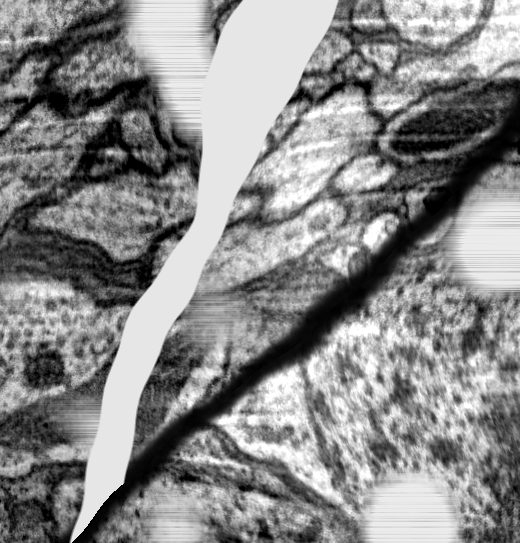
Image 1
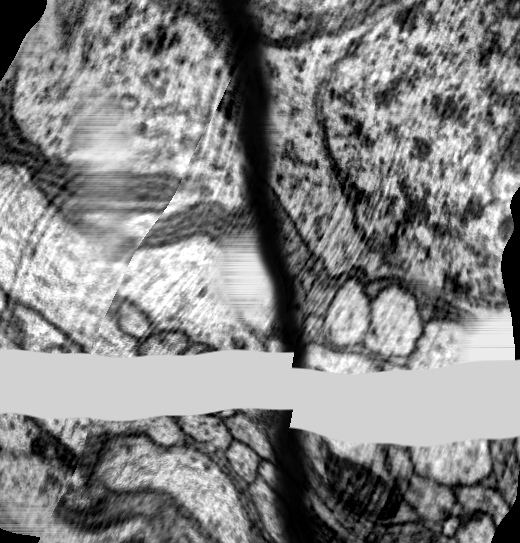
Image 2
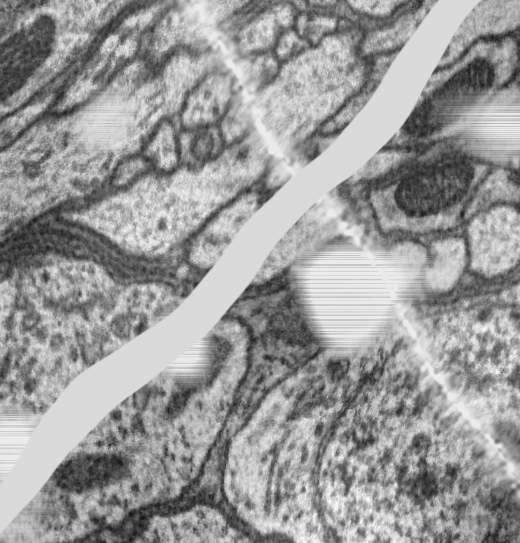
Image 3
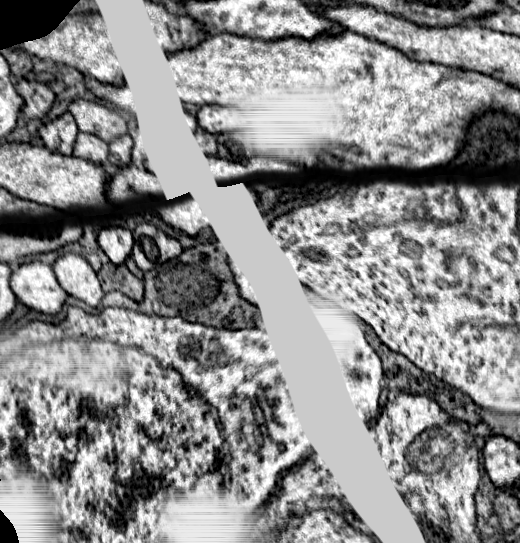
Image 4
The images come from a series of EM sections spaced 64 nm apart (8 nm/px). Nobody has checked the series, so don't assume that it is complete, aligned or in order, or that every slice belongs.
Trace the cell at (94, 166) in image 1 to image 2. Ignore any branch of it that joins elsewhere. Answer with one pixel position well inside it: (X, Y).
(136, 324)

